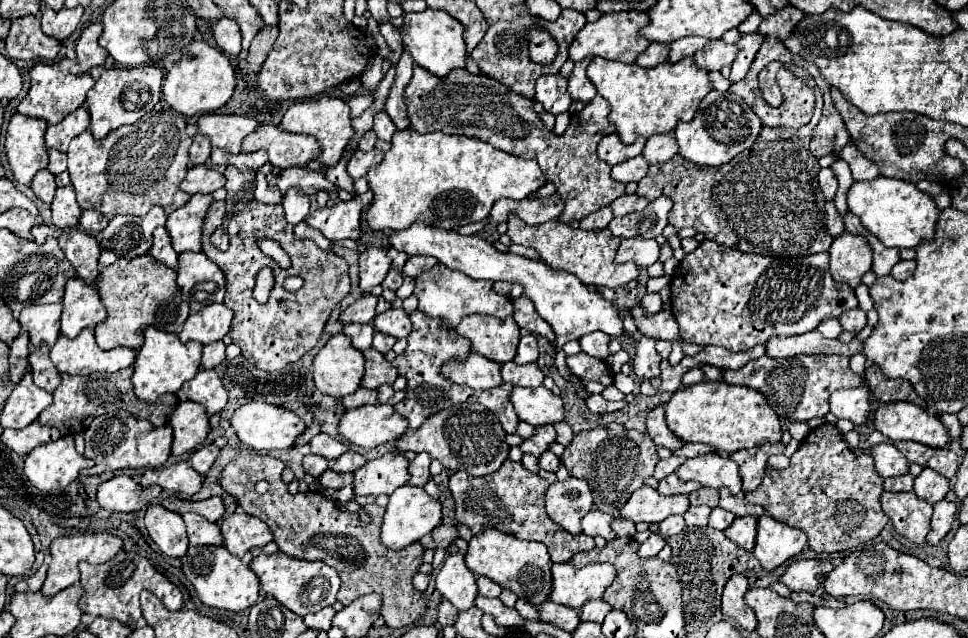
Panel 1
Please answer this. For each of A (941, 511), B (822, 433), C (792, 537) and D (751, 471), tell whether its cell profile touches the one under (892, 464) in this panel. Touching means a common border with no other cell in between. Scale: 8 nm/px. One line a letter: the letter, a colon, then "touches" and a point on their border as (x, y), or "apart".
A: apart
B: touches (875, 468)
C: apart
D: apart

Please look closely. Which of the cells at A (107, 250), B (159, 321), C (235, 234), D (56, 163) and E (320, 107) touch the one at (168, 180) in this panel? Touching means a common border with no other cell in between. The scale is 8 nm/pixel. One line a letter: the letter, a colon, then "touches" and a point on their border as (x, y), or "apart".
A: touches (141, 215)
B: apart
C: apart
D: touches (66, 161)
E: apart

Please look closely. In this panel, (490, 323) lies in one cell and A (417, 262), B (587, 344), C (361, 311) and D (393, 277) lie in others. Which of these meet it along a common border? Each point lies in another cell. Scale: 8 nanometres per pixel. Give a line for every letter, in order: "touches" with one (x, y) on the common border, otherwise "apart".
A: apart
B: apart
C: apart
D: apart

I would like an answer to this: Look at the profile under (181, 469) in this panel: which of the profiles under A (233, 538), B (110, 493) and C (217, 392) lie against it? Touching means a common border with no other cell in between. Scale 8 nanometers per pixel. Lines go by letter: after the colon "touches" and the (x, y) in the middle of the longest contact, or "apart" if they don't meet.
A: apart
B: touches (149, 485)
C: apart

